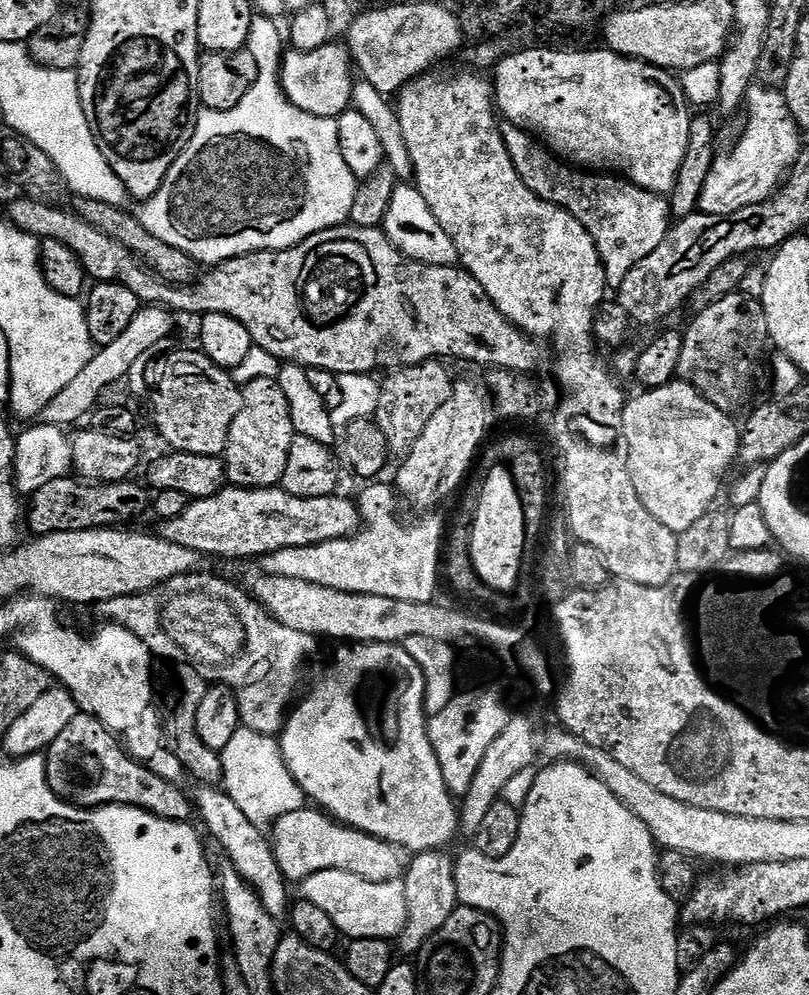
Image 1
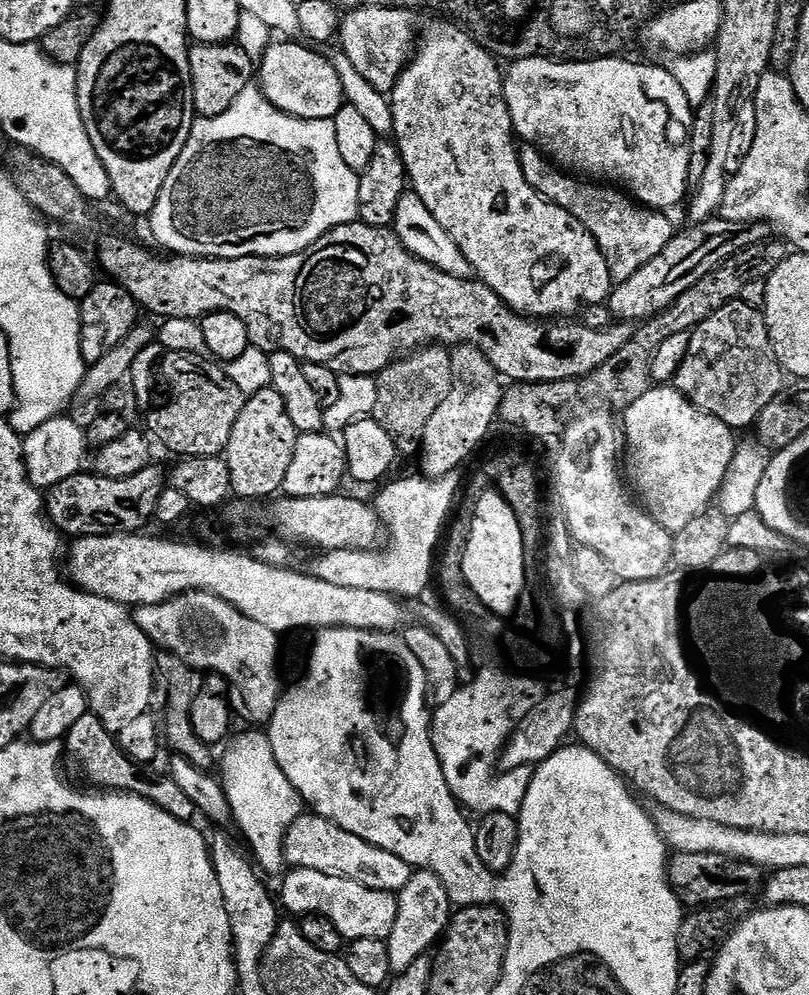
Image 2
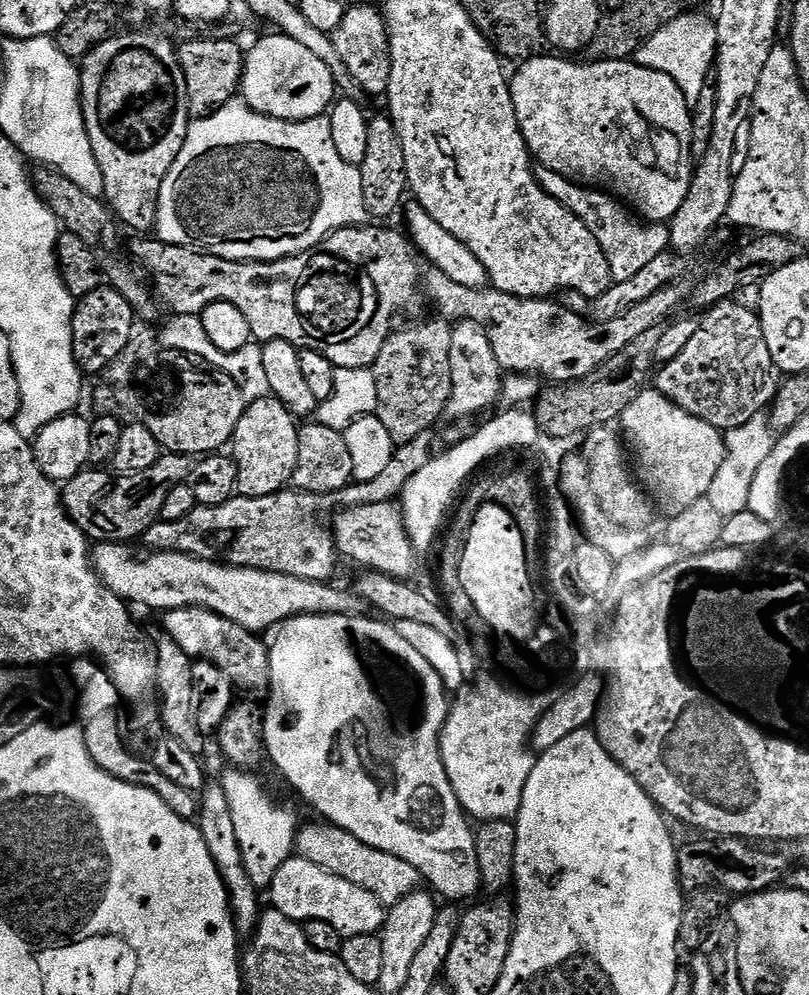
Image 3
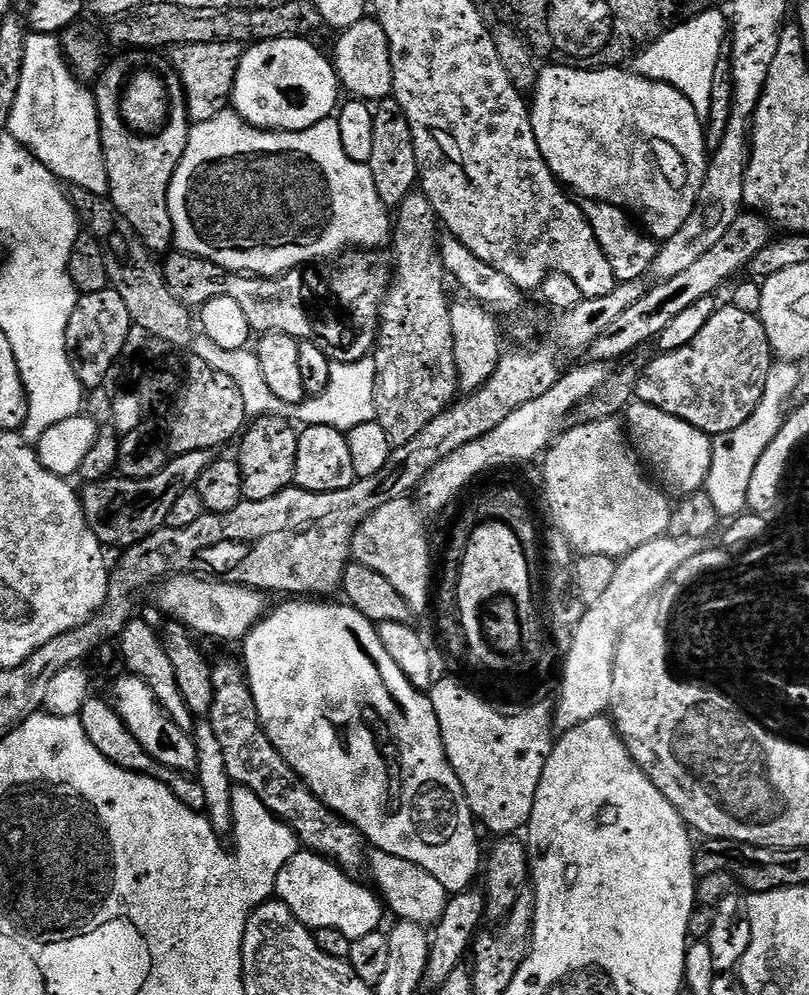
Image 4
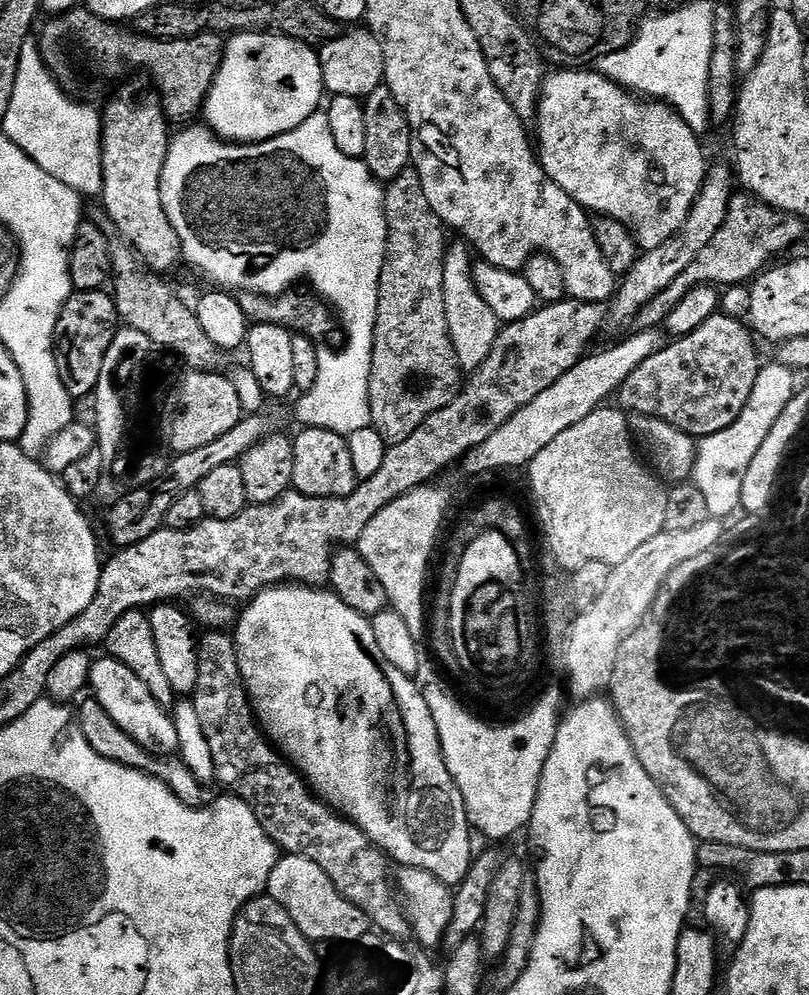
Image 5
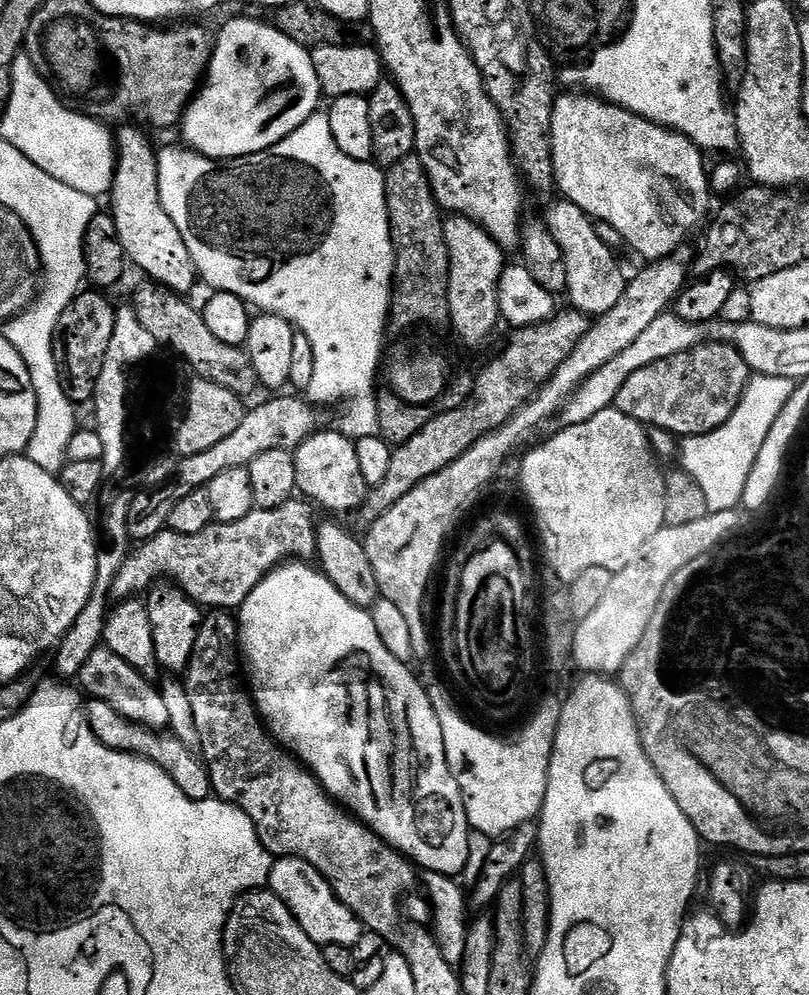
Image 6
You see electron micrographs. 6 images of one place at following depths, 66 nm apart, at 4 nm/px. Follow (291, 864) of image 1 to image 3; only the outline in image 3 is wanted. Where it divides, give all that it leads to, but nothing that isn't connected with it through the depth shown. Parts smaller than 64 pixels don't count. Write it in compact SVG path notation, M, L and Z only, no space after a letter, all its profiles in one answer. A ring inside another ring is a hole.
M316 823L320 824L308 824L305 828L303 825L296 833L295 851L302 859L314 862L325 868L327 872L332 872L335 876L341 876L362 886L367 892L378 897L380 903L385 906L397 904L399 900L421 887L420 871L410 866L410 862L394 854L386 854L386 850L366 846L366 842L354 838L354 834L337 828L334 824Z

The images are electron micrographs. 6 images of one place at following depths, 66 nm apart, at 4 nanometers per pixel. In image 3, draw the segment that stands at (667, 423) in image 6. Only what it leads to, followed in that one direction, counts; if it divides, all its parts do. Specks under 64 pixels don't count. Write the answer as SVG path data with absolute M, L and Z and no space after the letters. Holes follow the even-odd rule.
M730 299L716 304L701 317L699 328L694 332L694 337L690 338L689 345L678 354L678 358L657 369L654 388L680 409L725 432L745 425L771 405L777 390L776 381L774 382L775 370L765 334L762 333L759 313L742 306L735 299Z

